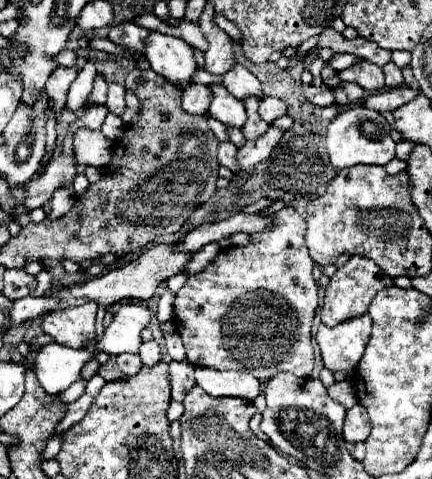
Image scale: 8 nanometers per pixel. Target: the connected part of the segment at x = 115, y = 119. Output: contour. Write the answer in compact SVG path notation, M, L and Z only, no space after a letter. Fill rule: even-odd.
M109 113L101 126L101 131L105 137L112 141L120 140L125 131L125 123L119 116Z

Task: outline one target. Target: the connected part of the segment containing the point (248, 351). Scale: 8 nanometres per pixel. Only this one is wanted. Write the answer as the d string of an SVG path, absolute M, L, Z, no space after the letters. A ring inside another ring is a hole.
M284 207L272 215L270 229L250 233L248 245L226 247L208 267L188 275L174 299L174 325L186 347L188 363L210 369L248 371L260 381L268 381L280 371L310 377L314 369L310 329L318 307L318 287L312 277L314 261L308 255L304 231L306 221L292 207Z

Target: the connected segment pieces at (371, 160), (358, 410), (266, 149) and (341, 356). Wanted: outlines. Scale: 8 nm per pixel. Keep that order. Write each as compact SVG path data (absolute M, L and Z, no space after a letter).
M356 105L352 109L342 111L328 125L326 151L328 151L328 157L330 157L330 165L336 171L354 167L358 163L364 163L364 165L386 165L388 161L392 161L396 157L394 155L394 145L396 143L392 141L390 131L392 131L390 123L378 111L366 109L362 105Z
M354 405L346 413L344 441L348 441L348 443L360 443L360 441L366 441L368 435L370 435L370 419L368 419L368 413L364 411L362 405Z
M270 125L268 131L256 141L248 141L242 149L238 149L238 165L242 171L250 171L256 163L262 163L270 157L270 153L280 145L284 131L280 127Z
M368 313L342 321L336 327L326 327L324 323L320 323L316 341L320 345L324 367L332 373L344 371L348 379L352 379L368 345L370 331L372 321Z

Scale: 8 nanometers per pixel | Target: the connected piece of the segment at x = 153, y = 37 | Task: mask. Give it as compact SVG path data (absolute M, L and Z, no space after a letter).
M152 31L146 37L146 59L150 61L152 71L178 89L188 87L198 71L192 47L182 39L158 31Z

